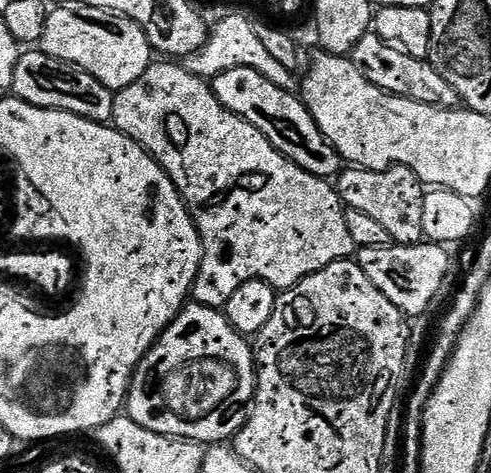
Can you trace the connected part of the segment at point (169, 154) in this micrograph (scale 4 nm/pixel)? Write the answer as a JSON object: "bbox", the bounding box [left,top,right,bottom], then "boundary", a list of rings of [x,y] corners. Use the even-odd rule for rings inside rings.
{"bbox":[111,62,357,310],"boundary":[[[153,62],[137,78],[137,82],[129,82],[129,86],[118,89],[115,92],[115,101],[113,102],[113,118],[111,124],[119,132],[123,132],[153,157],[159,165],[169,174],[173,186],[179,191],[179,197],[185,201],[188,210],[191,212],[193,222],[199,231],[199,237],[203,243],[203,257],[201,266],[197,270],[195,284],[191,287],[190,299],[201,306],[209,306],[220,310],[226,309],[230,296],[237,291],[237,286],[245,286],[245,282],[250,280],[264,280],[271,284],[276,290],[286,290],[293,287],[297,282],[301,282],[309,274],[329,266],[335,260],[349,260],[356,255],[357,249],[349,234],[349,226],[345,226],[345,205],[339,198],[338,191],[331,188],[326,179],[322,176],[309,174],[301,166],[294,164],[288,156],[282,156],[274,146],[261,134],[261,130],[254,128],[248,120],[243,120],[237,114],[233,114],[215,97],[215,89],[202,76],[195,76],[189,70],[185,70],[182,63],[163,62],[159,64]]]}

